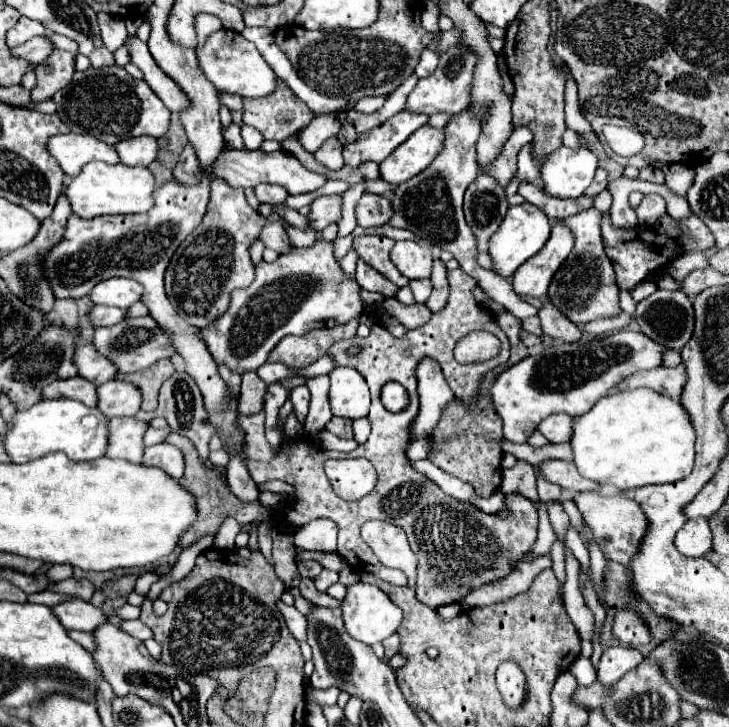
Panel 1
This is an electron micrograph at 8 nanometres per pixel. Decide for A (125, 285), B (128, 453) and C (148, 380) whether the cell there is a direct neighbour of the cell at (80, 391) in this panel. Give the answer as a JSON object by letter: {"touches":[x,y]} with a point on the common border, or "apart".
{"A":"apart","B":"apart","C":"apart"}

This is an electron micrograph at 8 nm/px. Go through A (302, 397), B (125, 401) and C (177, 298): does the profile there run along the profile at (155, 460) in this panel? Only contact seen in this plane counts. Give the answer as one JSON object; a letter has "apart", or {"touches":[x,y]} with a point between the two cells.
{"A":"apart","B":"apart","C":"apart"}

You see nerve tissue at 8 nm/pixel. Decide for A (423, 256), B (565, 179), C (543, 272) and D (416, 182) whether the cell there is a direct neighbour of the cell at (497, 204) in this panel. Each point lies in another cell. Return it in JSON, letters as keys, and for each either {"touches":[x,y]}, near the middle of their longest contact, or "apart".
{"A":"apart","B":"apart","C":"apart","D":{"touches":[464,214]}}

